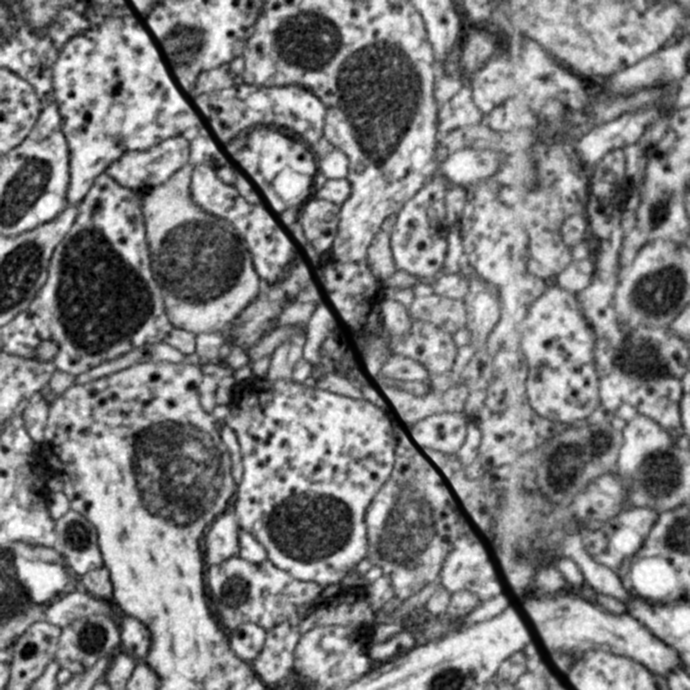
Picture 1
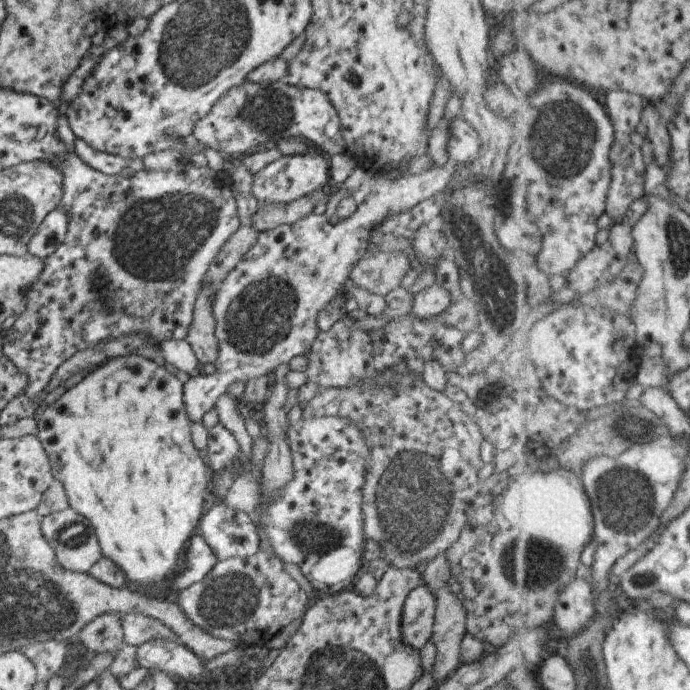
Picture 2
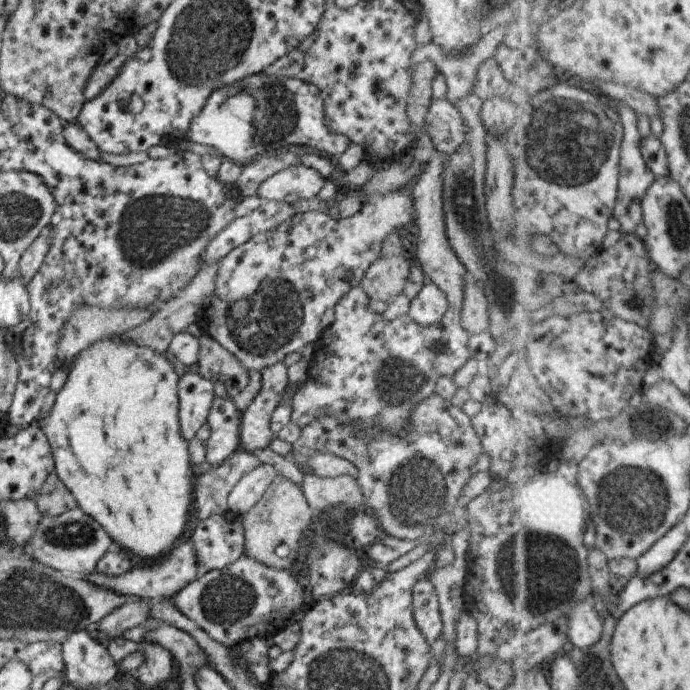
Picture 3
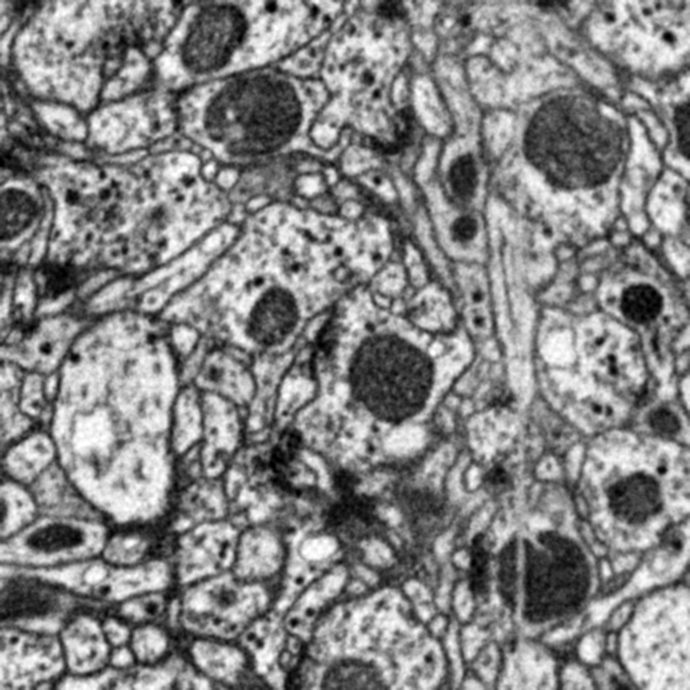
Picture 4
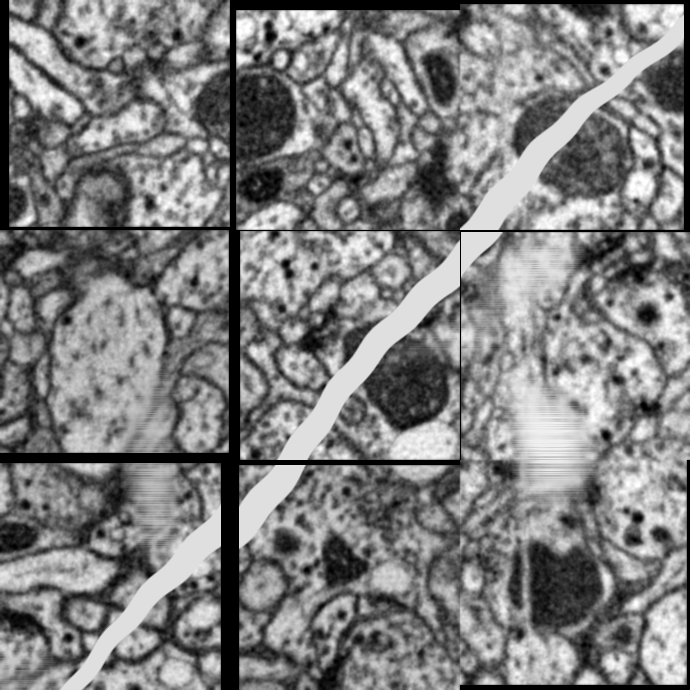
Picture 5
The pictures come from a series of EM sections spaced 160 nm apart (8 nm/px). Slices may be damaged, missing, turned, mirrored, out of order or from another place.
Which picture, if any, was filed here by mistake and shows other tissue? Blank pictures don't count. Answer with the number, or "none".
none

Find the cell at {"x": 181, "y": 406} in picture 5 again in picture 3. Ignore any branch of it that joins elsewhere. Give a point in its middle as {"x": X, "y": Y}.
{"x": 224, "y": 419}

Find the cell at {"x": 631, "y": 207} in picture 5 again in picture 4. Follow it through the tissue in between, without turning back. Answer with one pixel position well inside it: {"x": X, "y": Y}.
{"x": 645, "y": 165}

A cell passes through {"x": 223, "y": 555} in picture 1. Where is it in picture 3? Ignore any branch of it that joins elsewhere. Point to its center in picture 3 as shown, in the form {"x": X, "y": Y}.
{"x": 158, "y": 581}

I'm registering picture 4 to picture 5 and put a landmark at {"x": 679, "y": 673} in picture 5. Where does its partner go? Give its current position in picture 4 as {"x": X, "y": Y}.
{"x": 668, "y": 664}

